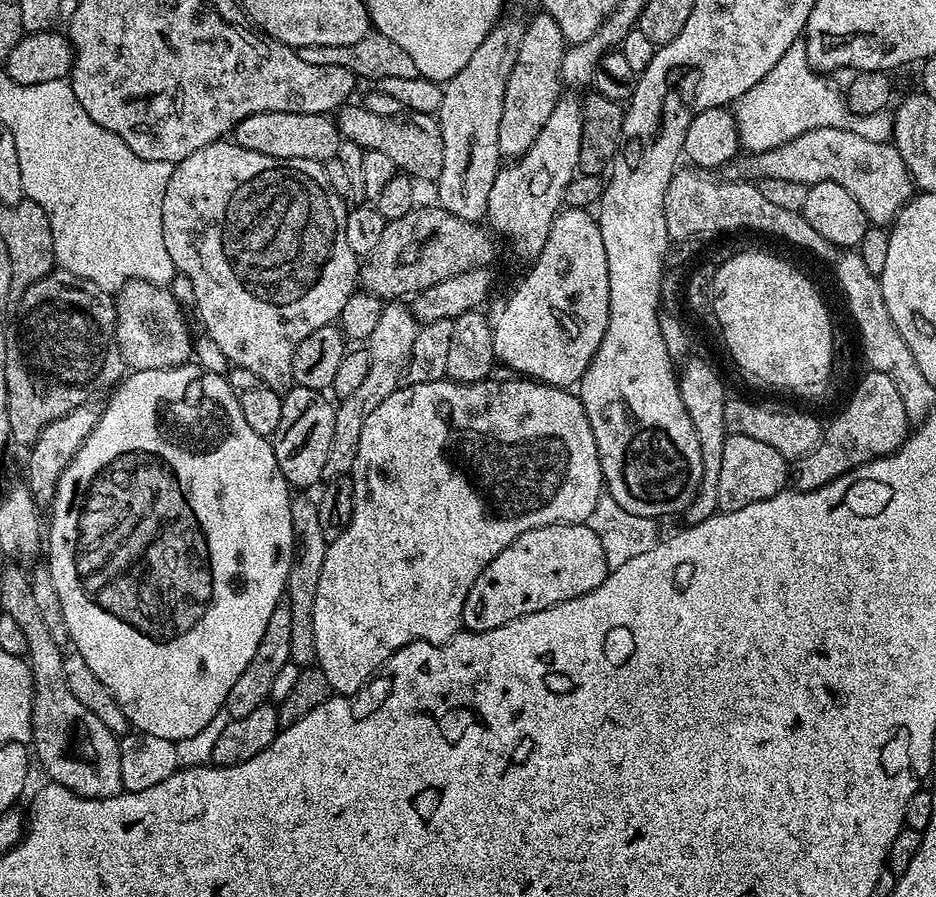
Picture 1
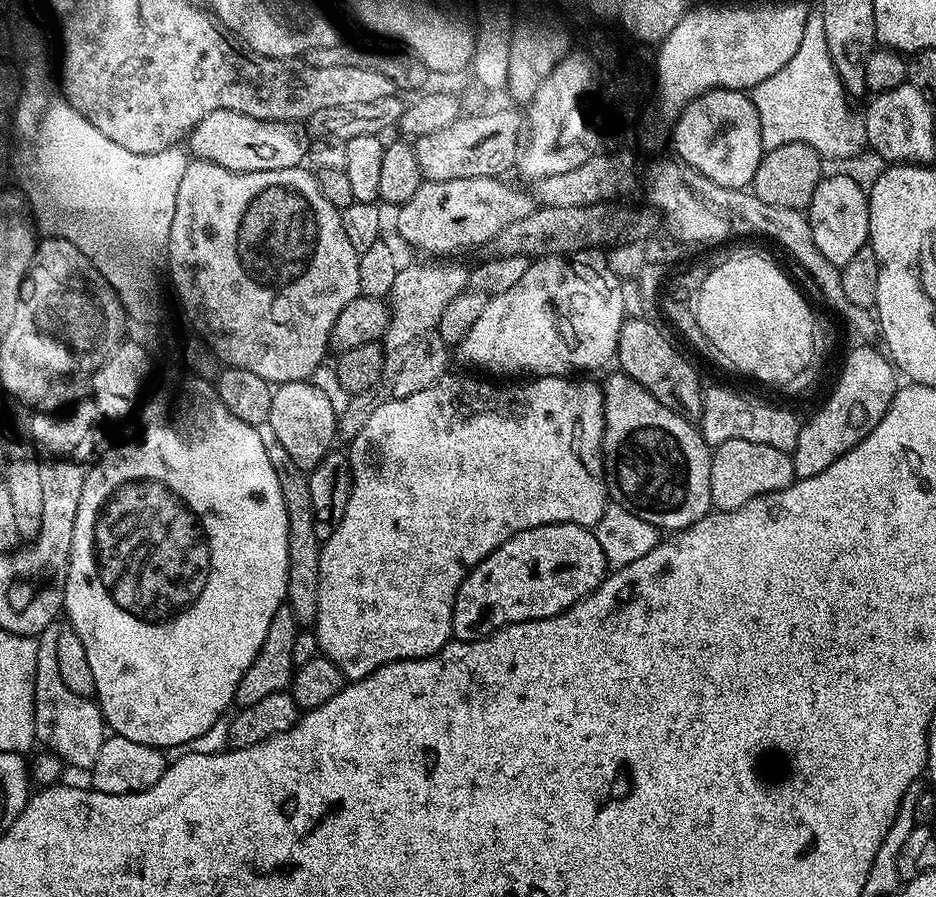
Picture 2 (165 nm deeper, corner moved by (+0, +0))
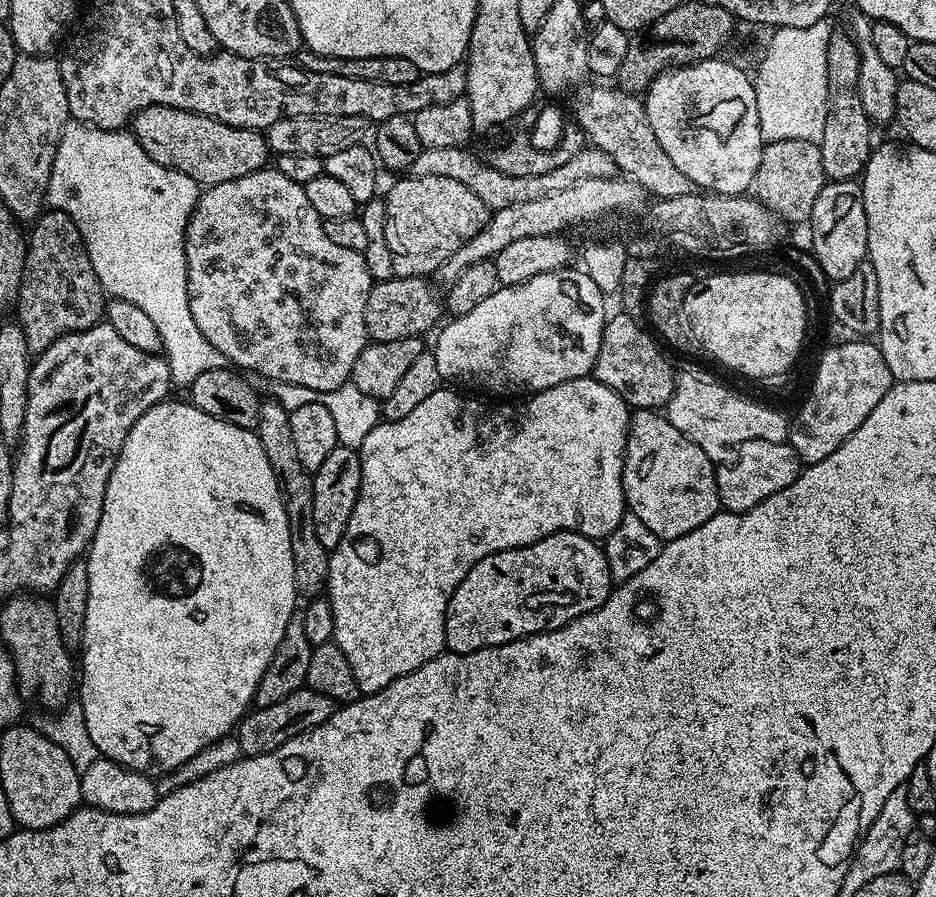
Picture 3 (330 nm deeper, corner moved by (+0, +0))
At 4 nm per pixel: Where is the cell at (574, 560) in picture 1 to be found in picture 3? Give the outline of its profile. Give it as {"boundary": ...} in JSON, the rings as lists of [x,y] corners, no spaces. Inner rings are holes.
{"boundary":[[[555,532],[524,548],[511,548],[482,558],[462,578],[458,590],[446,610],[446,634],[444,642],[449,652],[473,652],[506,642],[514,642],[523,636],[558,630],[574,618],[592,612],[612,593],[614,581],[610,566],[604,557],[603,547],[589,536],[577,532]]]}

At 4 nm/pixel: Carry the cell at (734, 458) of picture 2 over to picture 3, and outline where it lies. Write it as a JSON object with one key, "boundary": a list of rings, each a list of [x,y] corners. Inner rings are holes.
{"boundary":[[[761,440],[742,442],[742,446],[736,449],[730,462],[721,463],[716,470],[716,485],[721,509],[725,512],[750,510],[754,506],[758,506],[758,502],[770,498],[770,494],[778,494],[778,490],[786,490],[786,486],[790,486],[790,482],[794,482],[800,477],[801,471],[801,458],[787,442],[762,442]]]}

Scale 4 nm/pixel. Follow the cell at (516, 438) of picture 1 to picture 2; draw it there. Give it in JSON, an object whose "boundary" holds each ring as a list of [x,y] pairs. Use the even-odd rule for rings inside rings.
{"boundary":[[[542,376],[533,379],[531,382],[524,382],[521,388],[500,388],[496,389],[492,384],[483,384],[480,380],[452,380],[445,379],[443,382],[430,386],[430,390],[422,390],[419,394],[412,394],[410,398],[398,400],[388,398],[385,404],[380,404],[376,409],[369,411],[367,416],[359,427],[360,434],[350,451],[350,463],[352,465],[352,489],[350,490],[350,502],[346,502],[346,514],[342,514],[342,522],[334,534],[323,541],[320,549],[320,565],[318,566],[318,614],[314,631],[316,641],[320,647],[320,652],[334,666],[342,670],[345,681],[355,682],[366,678],[374,670],[378,670],[383,664],[389,664],[395,660],[421,660],[427,656],[432,656],[440,652],[453,639],[452,619],[454,618],[454,602],[458,590],[462,586],[464,579],[472,569],[477,568],[484,559],[493,552],[502,542],[506,542],[514,534],[522,530],[537,528],[543,524],[583,524],[585,526],[595,526],[602,518],[602,514],[608,509],[610,497],[608,494],[608,481],[606,479],[606,469],[604,467],[604,389],[599,383],[595,384],[592,378],[565,378],[563,376]]]}

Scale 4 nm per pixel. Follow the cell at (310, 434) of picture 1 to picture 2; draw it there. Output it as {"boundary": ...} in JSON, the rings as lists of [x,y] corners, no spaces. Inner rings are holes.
{"boundary":[[[294,382],[293,384],[281,384],[272,393],[272,406],[267,427],[272,428],[271,439],[277,440],[290,454],[290,458],[299,468],[311,470],[317,468],[324,459],[333,451],[332,443],[336,440],[336,420],[338,413],[330,406],[330,401],[322,390],[315,387],[312,382]]]}

